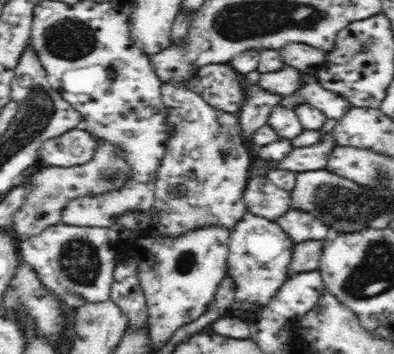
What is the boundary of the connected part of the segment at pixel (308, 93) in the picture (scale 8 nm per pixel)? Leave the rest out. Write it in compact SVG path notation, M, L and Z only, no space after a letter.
M312 81L302 86L292 96L284 97L278 106L293 109L296 104L308 104L322 111L327 119L336 120L348 113L351 108L350 103L344 97L324 89L318 81Z

